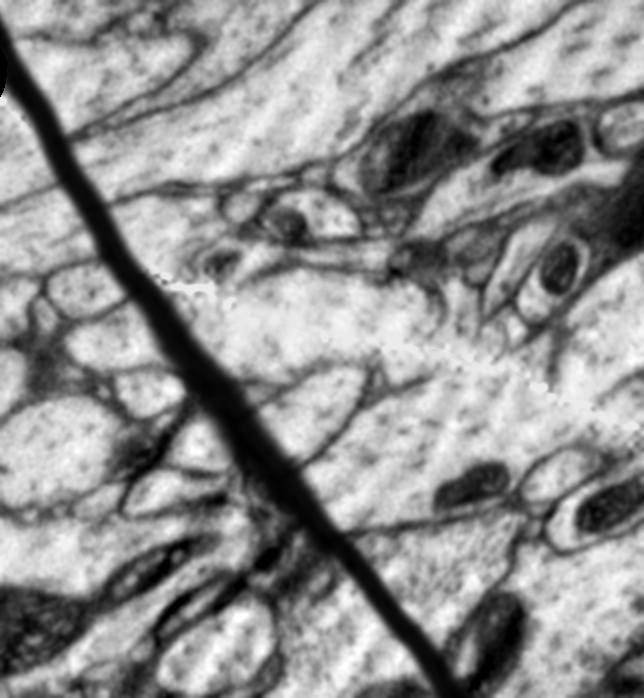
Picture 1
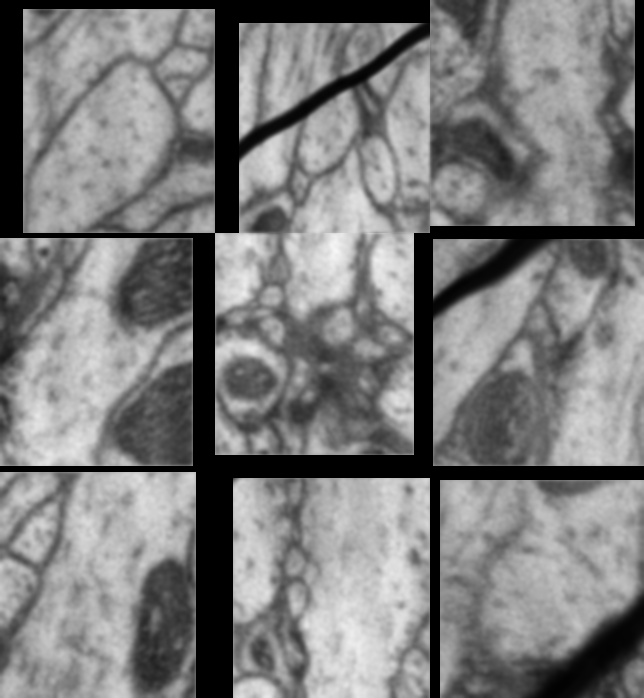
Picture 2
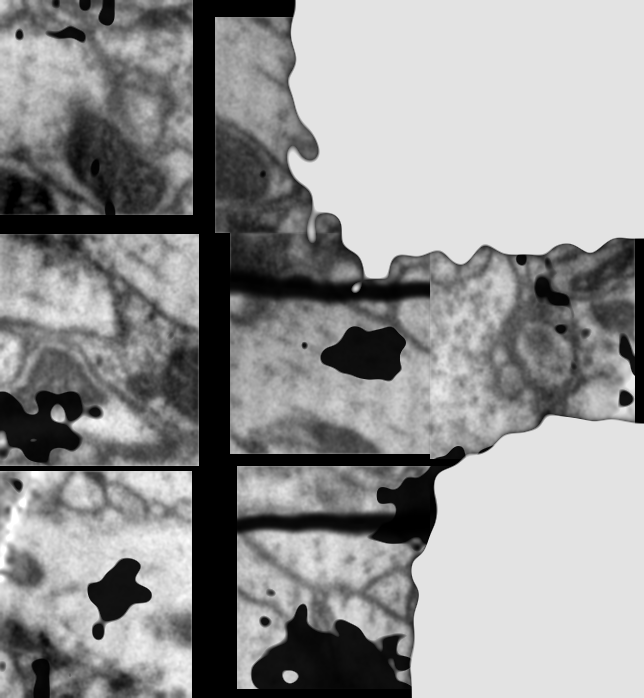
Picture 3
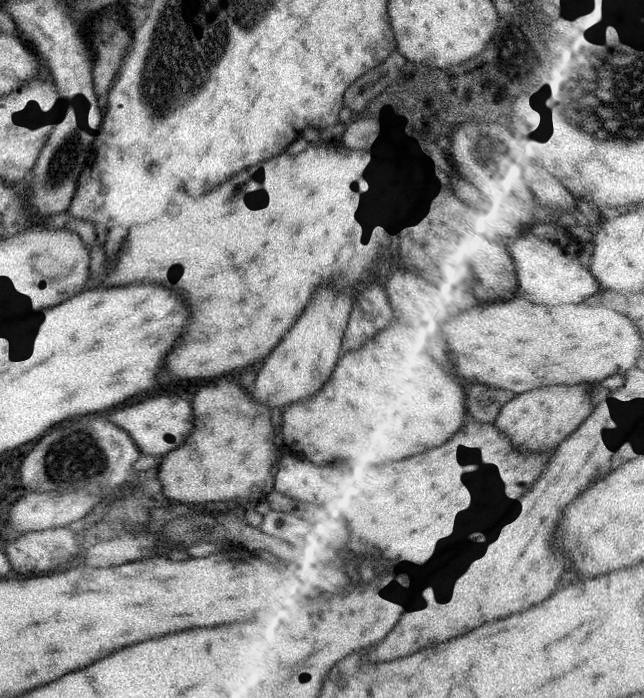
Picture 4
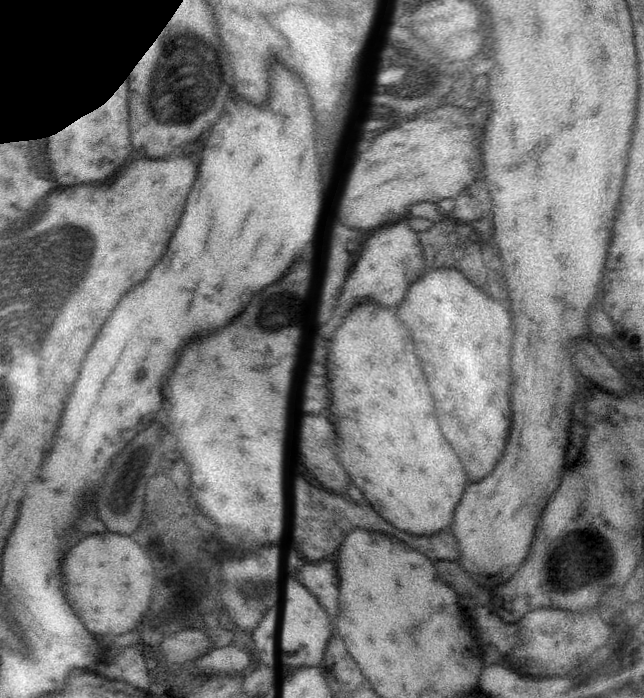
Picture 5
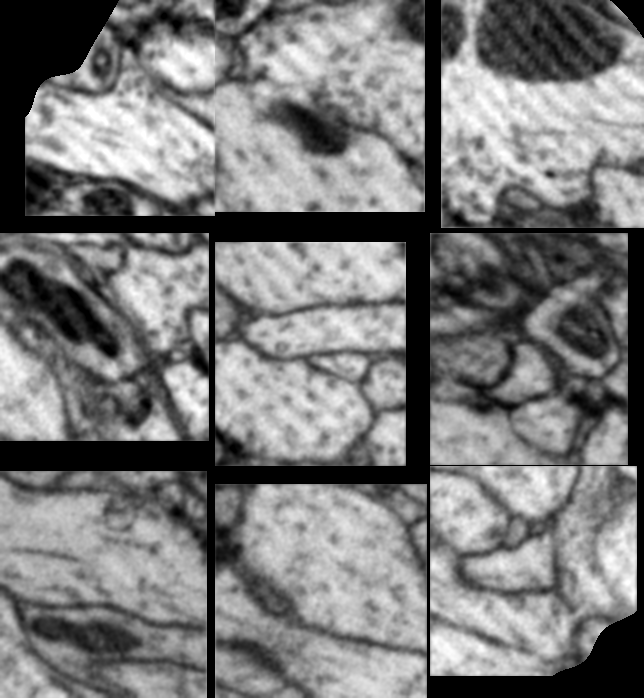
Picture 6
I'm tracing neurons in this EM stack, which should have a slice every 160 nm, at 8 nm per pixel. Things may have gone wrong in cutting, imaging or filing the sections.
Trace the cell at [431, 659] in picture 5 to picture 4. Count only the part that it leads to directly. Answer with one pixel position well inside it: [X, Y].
[530, 345]

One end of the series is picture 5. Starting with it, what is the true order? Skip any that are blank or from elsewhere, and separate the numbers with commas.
5, 4, 6, 1, 3, 2

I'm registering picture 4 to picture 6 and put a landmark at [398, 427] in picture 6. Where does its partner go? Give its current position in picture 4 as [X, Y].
[438, 350]

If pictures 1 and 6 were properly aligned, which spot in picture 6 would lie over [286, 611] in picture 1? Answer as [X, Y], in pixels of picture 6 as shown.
[560, 186]

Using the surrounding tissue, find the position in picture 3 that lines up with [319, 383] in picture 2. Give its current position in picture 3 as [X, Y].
[464, 347]

